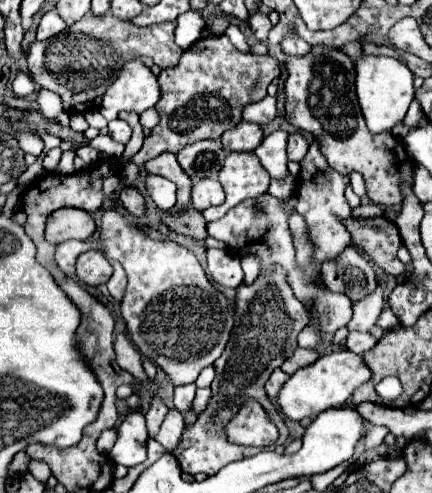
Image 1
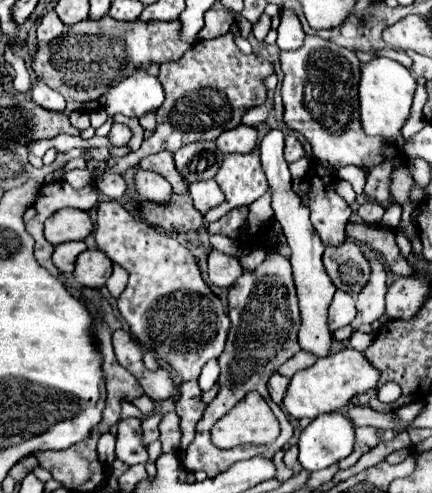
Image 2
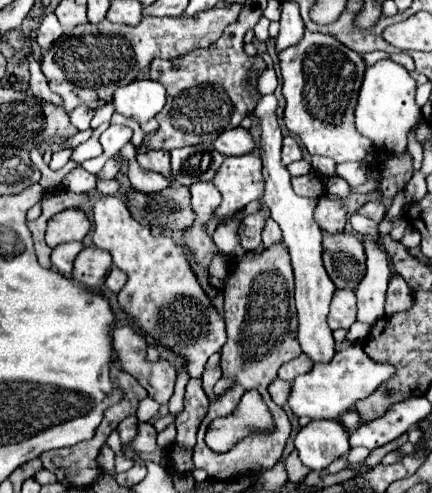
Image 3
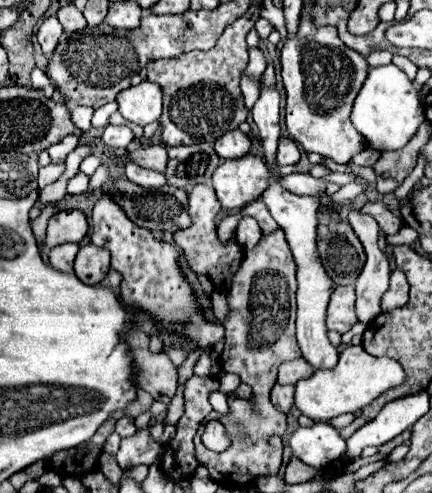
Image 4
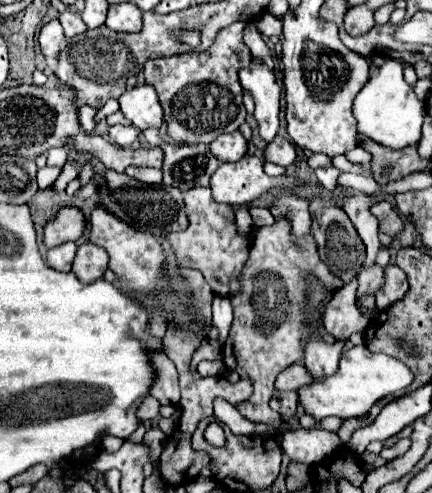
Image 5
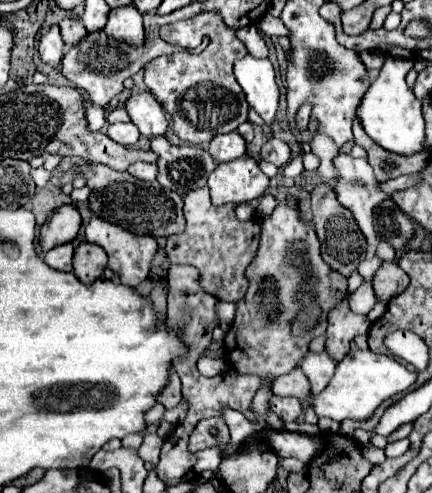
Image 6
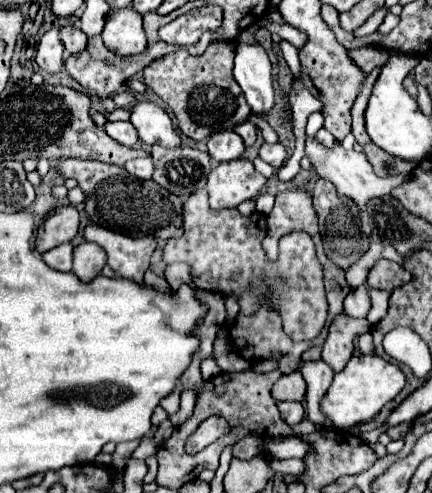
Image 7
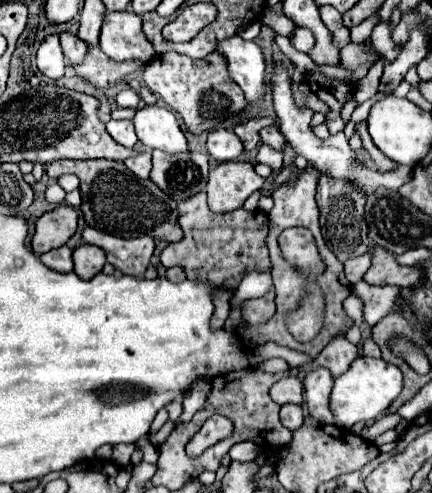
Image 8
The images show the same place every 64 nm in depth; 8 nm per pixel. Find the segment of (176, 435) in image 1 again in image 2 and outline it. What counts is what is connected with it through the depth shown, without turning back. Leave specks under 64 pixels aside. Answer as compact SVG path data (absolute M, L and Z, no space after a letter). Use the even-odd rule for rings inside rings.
M168 412L162 422L160 422L160 442L162 442L162 450L164 452L176 452L176 448L180 446L180 418L176 412Z

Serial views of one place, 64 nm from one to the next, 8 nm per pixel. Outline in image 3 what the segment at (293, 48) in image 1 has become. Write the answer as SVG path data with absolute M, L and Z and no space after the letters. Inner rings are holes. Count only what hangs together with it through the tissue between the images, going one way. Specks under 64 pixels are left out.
M282 2L282 16L280 16L280 34L276 38L276 50L284 50L292 44L298 44L300 36L304 36L304 22L298 12L296 2Z

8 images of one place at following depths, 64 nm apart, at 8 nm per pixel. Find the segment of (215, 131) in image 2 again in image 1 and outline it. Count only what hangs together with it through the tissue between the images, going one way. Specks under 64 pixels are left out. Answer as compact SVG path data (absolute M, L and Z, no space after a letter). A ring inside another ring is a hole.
M226 36L200 38L188 48L178 66L160 72L160 100L156 110L160 122L144 140L142 150L132 158L138 166L158 154L178 154L184 146L204 140L220 138L226 130L234 128L242 120L242 108L250 102L258 102L266 96L268 84L280 76L280 64L274 56L250 56L236 50Z

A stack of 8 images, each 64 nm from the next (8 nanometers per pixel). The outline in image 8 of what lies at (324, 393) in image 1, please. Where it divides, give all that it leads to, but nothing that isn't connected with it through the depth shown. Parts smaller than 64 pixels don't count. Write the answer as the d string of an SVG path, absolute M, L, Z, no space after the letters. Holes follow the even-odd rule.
M358 356L350 364L348 372L344 372L334 380L334 388L330 394L330 408L332 414L336 416L336 426L348 430L356 422L378 420L384 414L384 410L392 404L392 400L396 400L400 390L402 390L402 372L394 364L388 364L382 358Z

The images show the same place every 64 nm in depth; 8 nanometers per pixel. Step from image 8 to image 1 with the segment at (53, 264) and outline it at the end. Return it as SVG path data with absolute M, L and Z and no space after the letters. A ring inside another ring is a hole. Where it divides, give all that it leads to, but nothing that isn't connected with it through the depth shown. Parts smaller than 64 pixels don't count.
M98 239L97 241L84 241L80 240L68 240L68 242L62 242L56 246L56 264L60 266L60 270L74 278L74 264L76 264L76 258L86 252L86 250L99 250L104 251L102 242Z

